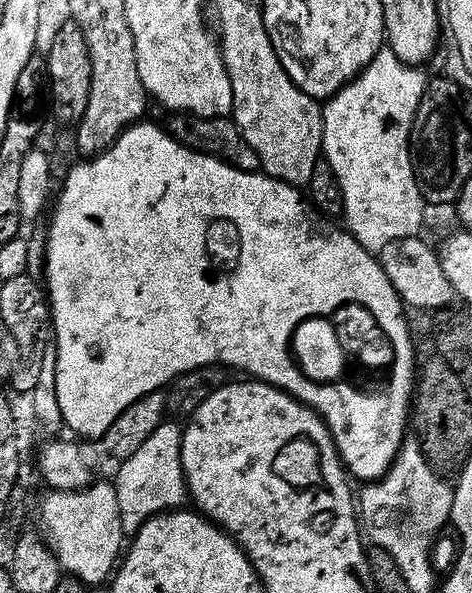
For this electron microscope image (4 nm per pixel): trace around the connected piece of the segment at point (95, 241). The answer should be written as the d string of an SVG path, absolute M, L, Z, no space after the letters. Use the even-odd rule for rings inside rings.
M138 122L129 125L120 136L114 140L113 145L104 152L98 152L88 158L82 159L82 164L77 164L65 176L65 181L59 184L59 191L55 196L55 203L52 205L51 213L53 217L47 222L48 236L46 238L46 258L45 274L43 279L44 287L47 289L49 298L49 315L51 317L51 336L58 344L58 361L55 362L55 398L58 399L59 410L61 411L61 423L65 428L69 427L74 432L74 437L95 436L101 438L108 427L111 426L123 410L131 406L140 396L148 396L149 393L164 389L172 385L173 381L179 376L184 376L186 372L196 368L208 368L210 366L224 366L226 369L238 368L245 372L246 377L254 380L261 380L264 384L273 384L276 388L282 388L302 404L309 405L318 416L324 420L329 432L337 445L337 451L341 457L341 463L345 465L350 477L358 476L361 482L379 481L392 466L397 452L400 450L401 442L407 433L407 421L411 416L411 401L415 395L415 364L413 368L413 336L409 333L409 324L405 321L406 305L403 303L401 295L391 286L387 274L381 268L381 261L374 253L366 250L360 242L350 234L344 227L336 228L333 224L328 224L326 217L322 213L311 207L310 201L303 195L300 187L288 184L282 180L276 180L273 176L266 176L264 172L244 172L238 168L231 167L230 164L216 160L213 156L207 156L203 152L194 152L193 149L185 147L179 141L173 139L160 123L145 124ZM294 344L297 347L297 360L293 357L293 352L289 347Z

